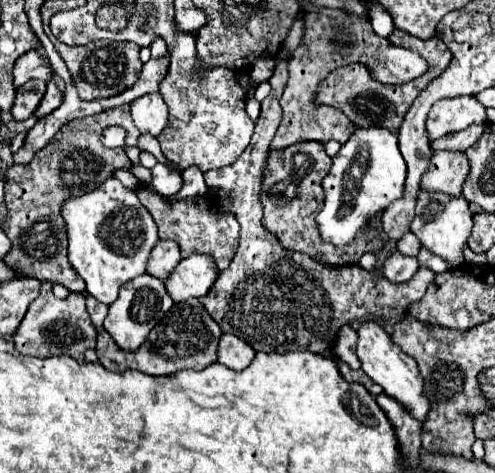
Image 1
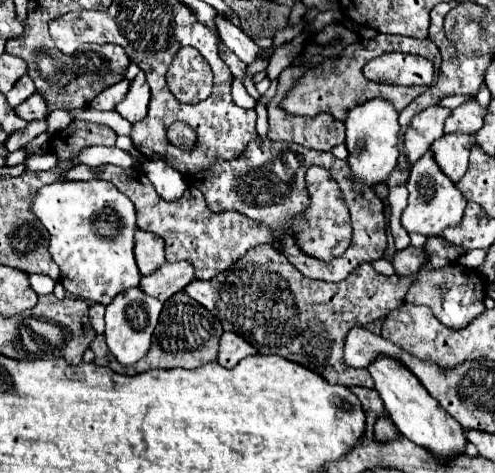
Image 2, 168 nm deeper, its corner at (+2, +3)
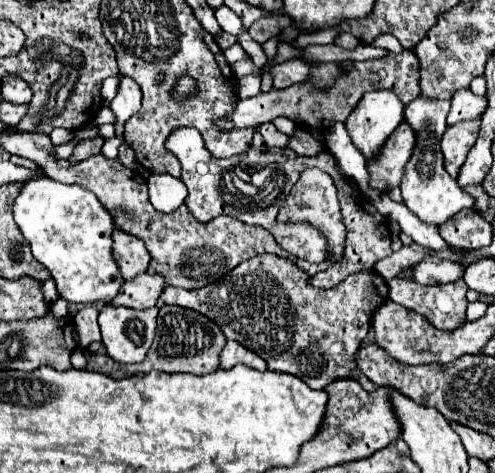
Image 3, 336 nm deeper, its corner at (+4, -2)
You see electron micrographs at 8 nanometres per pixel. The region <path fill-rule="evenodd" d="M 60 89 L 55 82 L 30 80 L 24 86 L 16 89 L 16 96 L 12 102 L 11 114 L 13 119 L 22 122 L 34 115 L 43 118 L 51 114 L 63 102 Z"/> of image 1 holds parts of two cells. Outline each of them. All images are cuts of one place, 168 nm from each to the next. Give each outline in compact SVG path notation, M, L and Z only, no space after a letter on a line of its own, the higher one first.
M30 80L24 86L16 89L16 96L12 102L11 114L13 119L22 122L34 115L41 98L46 92L46 82L43 80Z
M55 82L46 83L46 92L41 98L39 105L35 109L34 116L37 118L43 118L47 114L51 114L53 110L56 110L59 105L63 102L63 97L61 95L60 89L57 88Z

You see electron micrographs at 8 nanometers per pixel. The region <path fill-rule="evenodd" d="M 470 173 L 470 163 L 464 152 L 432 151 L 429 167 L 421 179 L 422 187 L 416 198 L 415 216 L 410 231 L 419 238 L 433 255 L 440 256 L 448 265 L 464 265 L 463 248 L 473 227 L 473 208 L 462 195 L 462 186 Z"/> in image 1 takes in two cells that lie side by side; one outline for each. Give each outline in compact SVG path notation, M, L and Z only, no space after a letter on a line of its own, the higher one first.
M434 150L421 184L426 190L439 191L454 197L462 196L462 186L469 173L470 163L466 153Z
M420 187L416 198L415 216L410 224L410 231L419 238L433 255L440 256L448 265L460 268L464 265L463 248L473 227L473 208L462 196L451 196L439 191L430 191Z

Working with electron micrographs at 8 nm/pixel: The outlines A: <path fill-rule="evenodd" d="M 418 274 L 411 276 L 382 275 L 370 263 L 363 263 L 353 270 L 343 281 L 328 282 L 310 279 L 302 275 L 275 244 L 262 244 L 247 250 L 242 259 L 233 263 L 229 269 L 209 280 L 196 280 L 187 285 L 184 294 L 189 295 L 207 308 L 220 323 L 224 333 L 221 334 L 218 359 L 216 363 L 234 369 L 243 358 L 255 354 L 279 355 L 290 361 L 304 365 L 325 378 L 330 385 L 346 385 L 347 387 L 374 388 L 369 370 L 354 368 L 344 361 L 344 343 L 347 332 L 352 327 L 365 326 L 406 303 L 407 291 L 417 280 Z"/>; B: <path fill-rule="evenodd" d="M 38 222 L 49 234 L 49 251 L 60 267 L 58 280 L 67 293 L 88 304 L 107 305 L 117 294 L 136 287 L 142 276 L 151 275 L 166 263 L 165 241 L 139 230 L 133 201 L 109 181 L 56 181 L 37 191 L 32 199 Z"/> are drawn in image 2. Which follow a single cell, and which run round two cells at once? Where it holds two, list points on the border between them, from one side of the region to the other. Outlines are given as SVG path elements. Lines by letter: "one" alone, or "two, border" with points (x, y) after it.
A: two, border (224, 332), (231, 331), (239, 334), (258, 353)
B: two, border (138, 229), (133, 234), (133, 257), (141, 276)

